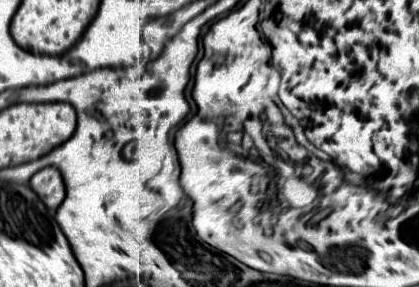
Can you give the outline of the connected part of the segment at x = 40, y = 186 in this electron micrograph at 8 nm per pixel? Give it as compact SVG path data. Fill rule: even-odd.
M45 167L37 171L31 181L31 189L43 199L43 203L49 209L57 209L61 201L65 199L65 187L63 187L63 177L57 167Z

